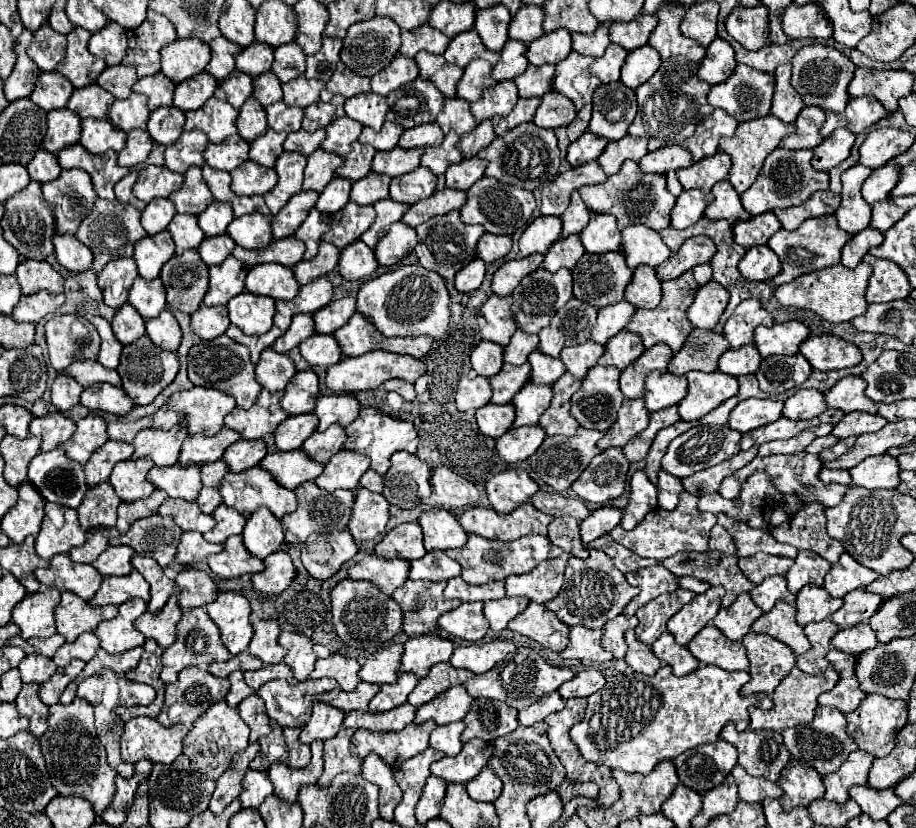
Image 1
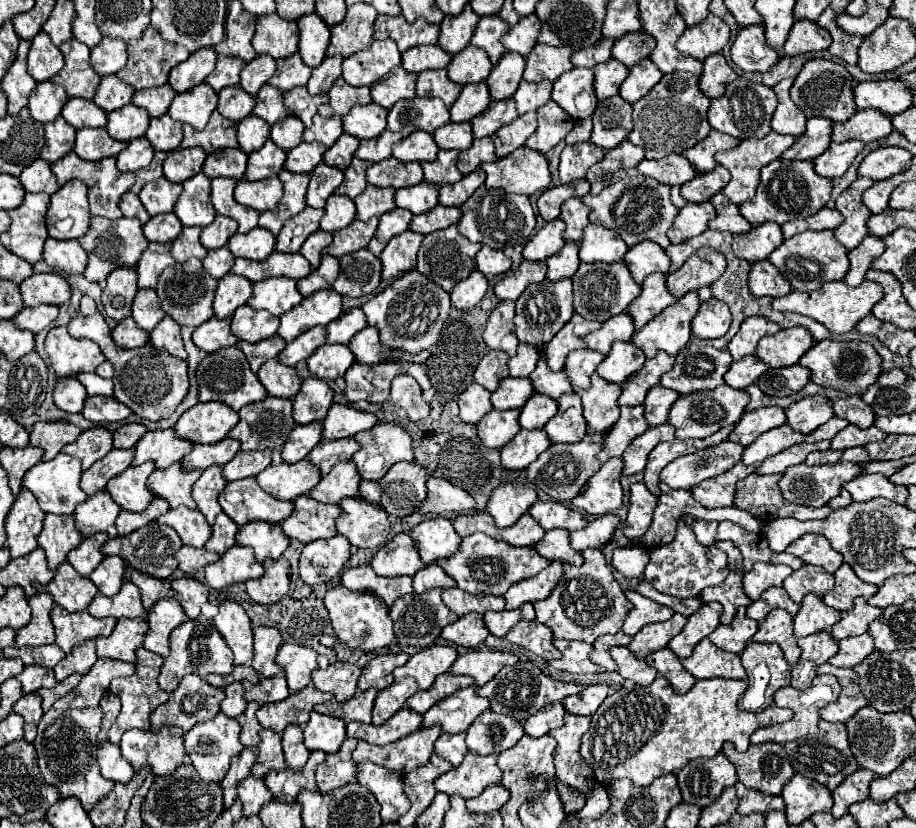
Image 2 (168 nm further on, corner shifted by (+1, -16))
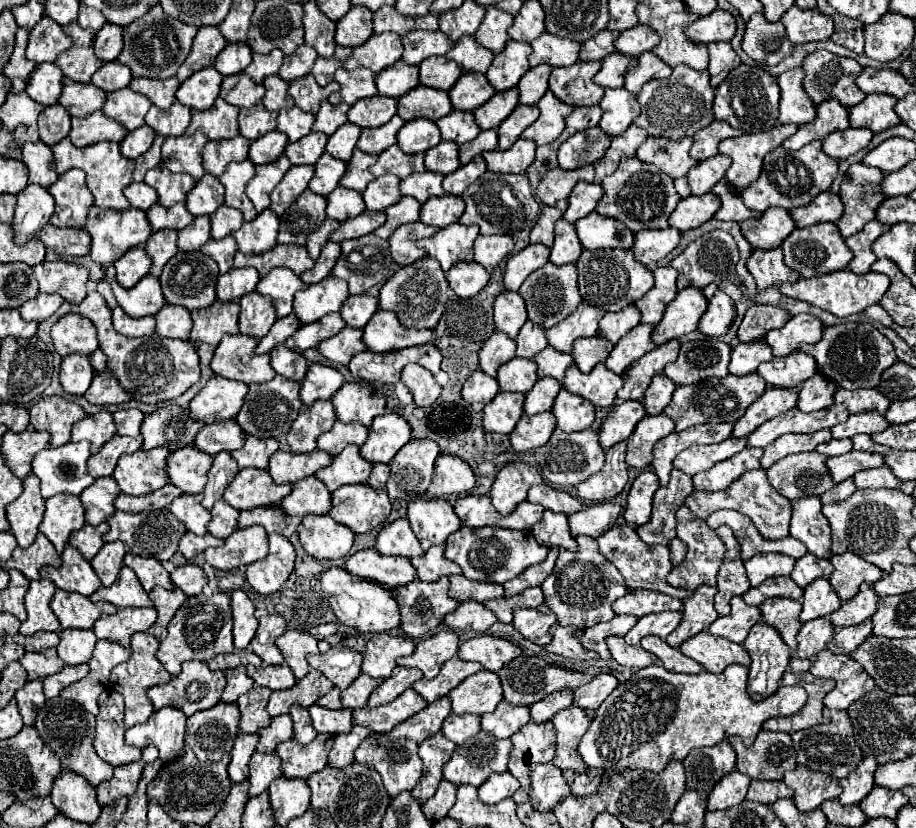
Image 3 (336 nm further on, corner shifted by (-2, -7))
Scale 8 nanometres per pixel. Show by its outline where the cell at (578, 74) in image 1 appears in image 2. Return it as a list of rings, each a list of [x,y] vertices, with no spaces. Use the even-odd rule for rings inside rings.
[[[573,68],[559,76],[553,84],[551,98],[573,118],[589,118],[597,106],[597,96],[593,92],[593,70]]]

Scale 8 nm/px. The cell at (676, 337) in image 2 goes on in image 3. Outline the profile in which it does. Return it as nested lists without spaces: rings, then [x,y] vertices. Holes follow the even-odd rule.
[[[688,287],[678,291],[676,299],[668,305],[664,319],[656,325],[652,333],[652,341],[662,345],[670,339],[678,339],[686,333],[696,331],[700,317],[704,315],[708,299],[698,287]]]

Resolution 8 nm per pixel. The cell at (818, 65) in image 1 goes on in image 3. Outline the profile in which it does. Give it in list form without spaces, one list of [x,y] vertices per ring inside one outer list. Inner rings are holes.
[[[814,51],[804,59],[804,71],[804,89],[816,105],[826,99],[838,99],[844,107],[852,107],[866,97],[856,85],[862,67],[854,59]]]

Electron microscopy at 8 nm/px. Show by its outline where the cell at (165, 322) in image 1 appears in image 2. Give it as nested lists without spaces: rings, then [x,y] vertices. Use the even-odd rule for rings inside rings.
[[[165,316],[165,318],[157,324],[157,328],[149,334],[149,342],[151,342],[153,348],[157,348],[157,350],[167,350],[169,354],[185,360],[185,358],[187,358],[187,352],[185,352],[185,348],[183,348],[183,340],[181,340],[179,330],[181,330],[181,326],[179,326],[173,318]]]

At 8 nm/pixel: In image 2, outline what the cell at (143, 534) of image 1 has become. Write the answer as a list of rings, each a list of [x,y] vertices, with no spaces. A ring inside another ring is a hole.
[[[151,522],[151,524],[147,524],[147,526],[143,526],[143,528],[135,530],[135,532],[131,532],[131,534],[125,536],[125,538],[117,536],[117,538],[105,542],[105,544],[101,546],[101,552],[103,552],[105,556],[113,556],[113,554],[115,554],[115,556],[121,556],[131,568],[135,568],[135,570],[139,570],[139,572],[145,572],[145,574],[149,574],[149,576],[153,576],[153,578],[165,580],[165,578],[169,578],[169,576],[177,570],[175,554],[177,554],[177,550],[179,550],[181,546],[183,546],[183,542],[181,542],[181,538],[177,536],[177,532],[175,532],[173,528],[161,526],[161,524],[157,524],[157,522]]]

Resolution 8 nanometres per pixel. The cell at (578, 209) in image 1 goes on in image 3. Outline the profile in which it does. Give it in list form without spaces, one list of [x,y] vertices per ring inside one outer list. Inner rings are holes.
[[[578,181],[576,187],[572,189],[572,195],[568,197],[568,209],[564,213],[564,219],[570,223],[576,223],[580,217],[586,217],[588,213],[592,213],[602,193],[604,193],[602,185]]]

